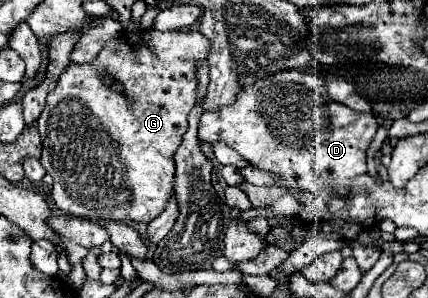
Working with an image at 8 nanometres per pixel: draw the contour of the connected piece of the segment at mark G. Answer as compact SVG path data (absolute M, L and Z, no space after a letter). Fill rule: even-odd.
M150 29L150 31L140 31L140 33L120 33L116 39L108 41L104 45L104 49L98 53L98 57L92 63L68 65L64 69L64 73L58 79L56 89L46 99L46 107L40 115L40 119L36 121L38 133L42 137L42 147L44 147L40 161L42 161L42 167L46 169L46 173L54 177L52 199L62 213L86 217L86 219L116 219L116 221L134 221L134 223L148 223L154 217L158 217L158 213L162 213L162 209L174 195L174 153L176 153L178 145L182 143L182 135L188 129L188 113L196 101L196 69L208 57L208 51L210 51L210 41L200 31L160 33L160 31ZM102 71L110 73L118 83L122 83L126 93L116 93L110 87L106 87L102 81Z

